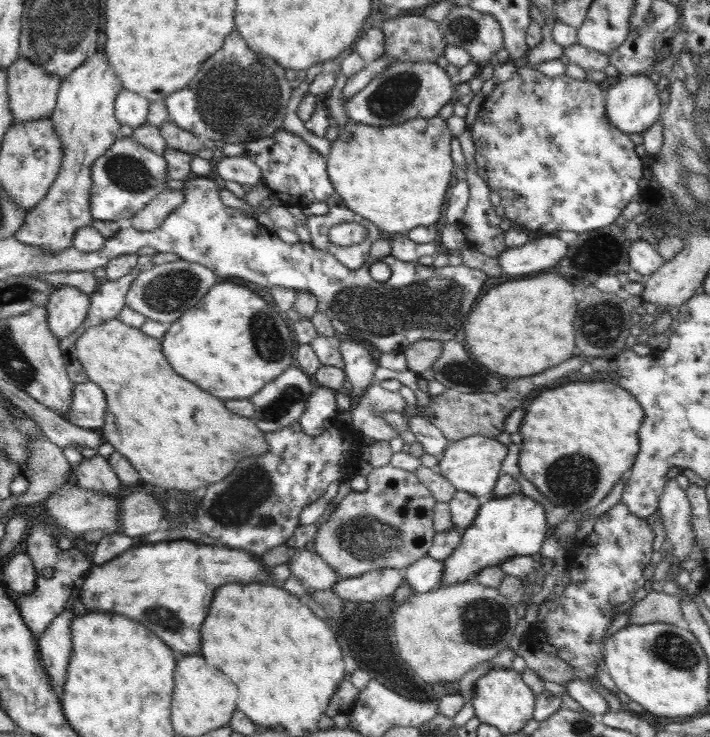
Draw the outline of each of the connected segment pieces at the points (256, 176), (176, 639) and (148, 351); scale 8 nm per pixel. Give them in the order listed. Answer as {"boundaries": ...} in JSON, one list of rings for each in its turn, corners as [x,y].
{"boundaries":[[[[218,155],[214,167],[214,177],[222,181],[231,180],[241,185],[254,186],[261,180],[261,170],[254,159]]],[[[174,538],[168,541],[156,543],[141,543],[130,547],[122,554],[115,556],[93,567],[85,574],[80,589],[80,600],[89,613],[109,613],[121,615],[130,620],[136,620],[144,628],[148,626],[150,632],[154,632],[164,644],[168,645],[177,655],[200,654],[202,638],[200,627],[208,614],[210,600],[216,589],[228,582],[264,583],[275,584],[272,574],[266,570],[261,558],[248,554],[242,549],[232,549],[228,546],[209,545],[188,539]]],[[[110,319],[106,322],[97,324],[88,328],[77,340],[76,340],[76,349],[77,349],[77,360],[80,362],[80,365],[84,368],[84,371],[87,373],[88,381],[98,384],[104,392],[106,400],[106,409],[104,412],[104,425],[101,426],[100,432],[104,437],[104,441],[111,444],[116,452],[119,452],[124,458],[128,459],[129,464],[138,472],[139,478],[144,482],[149,482],[150,484],[155,484],[161,486],[164,490],[178,490],[184,493],[188,490],[193,491],[200,486],[204,487],[204,484],[214,484],[214,482],[220,482],[224,480],[232,468],[236,467],[236,462],[244,456],[252,456],[252,454],[262,454],[264,451],[268,451],[268,444],[264,438],[264,432],[259,428],[254,426],[252,420],[246,420],[242,416],[236,416],[232,412],[228,412],[228,408],[224,408],[222,400],[218,400],[216,396],[210,396],[208,392],[200,390],[196,384],[184,380],[182,376],[178,376],[170,364],[166,362],[164,354],[161,350],[161,342],[156,338],[151,338],[141,332],[138,328],[132,328],[120,319]]]]}

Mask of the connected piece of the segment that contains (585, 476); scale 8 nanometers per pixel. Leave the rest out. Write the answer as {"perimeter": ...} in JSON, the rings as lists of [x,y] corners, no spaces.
{"perimeter":[[[570,382],[544,390],[528,406],[519,431],[523,438],[518,458],[520,471],[561,510],[583,513],[594,508],[634,465],[640,451],[638,429],[645,415],[636,400],[623,389],[610,382]]]}

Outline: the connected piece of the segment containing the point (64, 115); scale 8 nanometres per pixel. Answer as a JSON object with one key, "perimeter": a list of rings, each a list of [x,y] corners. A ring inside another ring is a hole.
{"perimeter":[[[102,43],[95,52],[60,81],[56,108],[50,120],[62,144],[62,164],[46,196],[34,208],[26,211],[20,231],[13,236],[22,244],[30,244],[52,255],[72,248],[74,232],[78,228],[90,226],[93,218],[90,208],[90,168],[117,139],[123,137],[121,122],[115,117],[116,96],[123,87],[108,62]]]}

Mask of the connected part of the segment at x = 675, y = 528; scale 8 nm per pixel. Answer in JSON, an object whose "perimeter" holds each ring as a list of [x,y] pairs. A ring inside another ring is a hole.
{"perimeter":[[[667,478],[663,488],[658,512],[672,553],[683,562],[694,550],[694,532],[690,526],[691,506],[686,491],[680,488],[675,478]]]}

